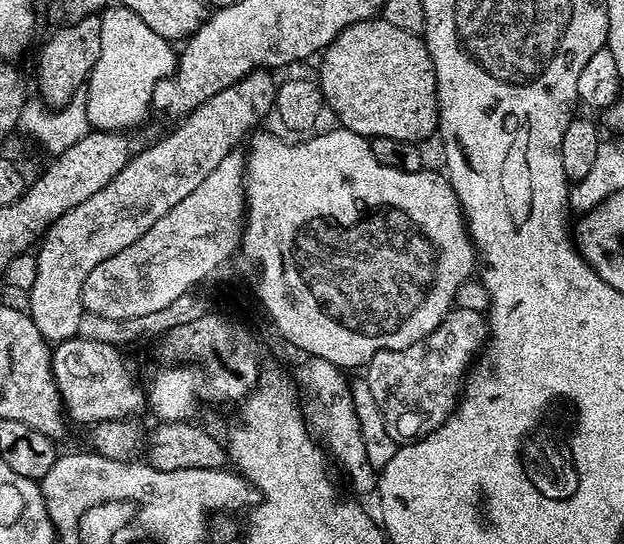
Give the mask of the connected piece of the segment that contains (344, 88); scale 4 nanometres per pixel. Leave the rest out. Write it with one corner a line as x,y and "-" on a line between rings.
383,19
360,21
347,27
320,54
321,77
319,84
324,104
338,117
346,129
355,131
360,137
386,137
403,139
414,143
425,143
437,128
437,80
431,55
424,40
418,34
391,27

